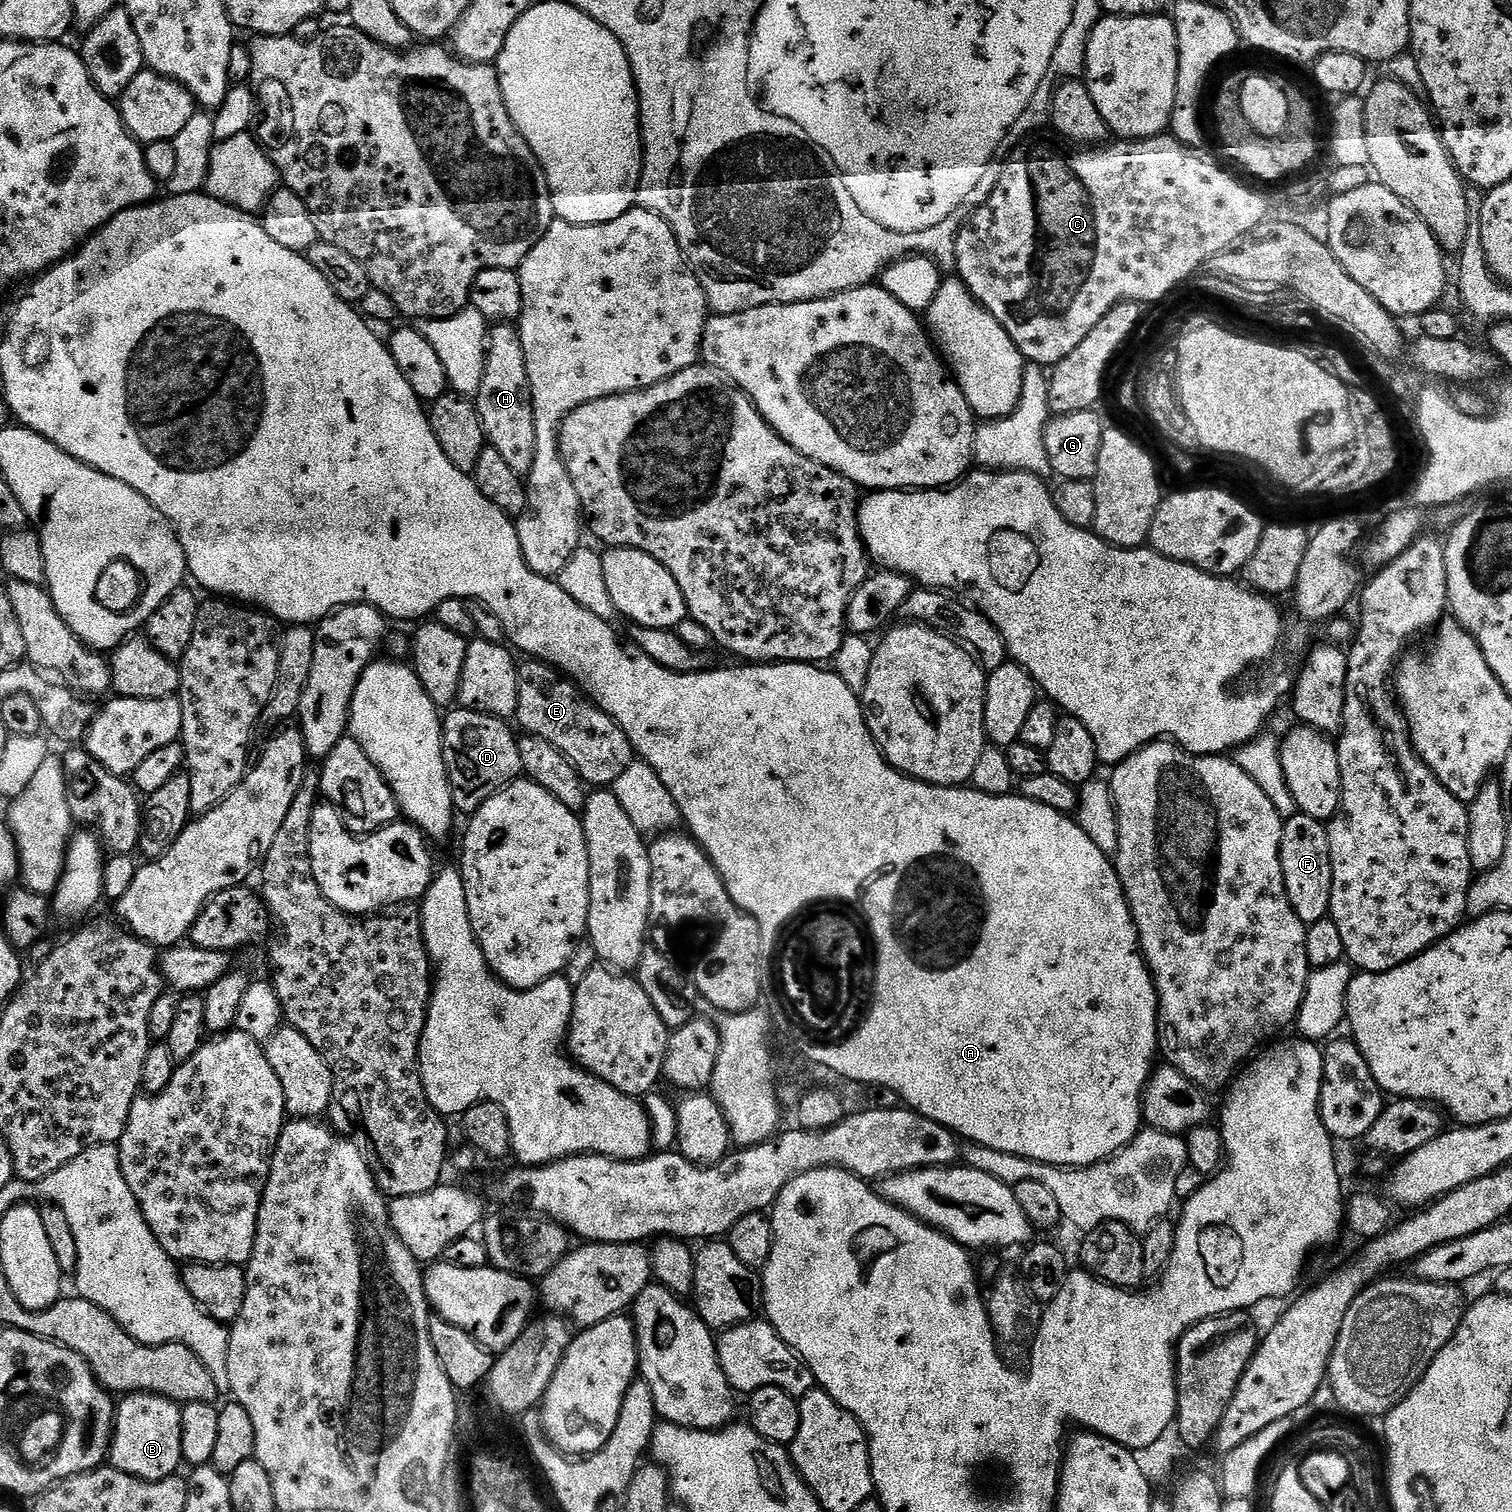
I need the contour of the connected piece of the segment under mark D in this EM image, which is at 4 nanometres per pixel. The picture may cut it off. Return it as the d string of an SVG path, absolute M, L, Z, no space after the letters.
M456 706L443 717L442 727L452 807L457 813L476 812L494 793L508 787L513 780L521 779L520 742L517 733L512 733L505 721Z

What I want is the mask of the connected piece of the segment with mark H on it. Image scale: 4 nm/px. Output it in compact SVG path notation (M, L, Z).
M500 322L491 329L486 370L474 403L484 427L487 447L498 450L514 474L521 478L529 476L534 466L534 410L526 374L526 354L522 354L520 333L511 323Z

